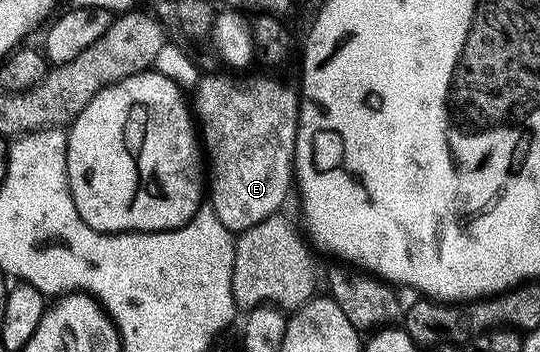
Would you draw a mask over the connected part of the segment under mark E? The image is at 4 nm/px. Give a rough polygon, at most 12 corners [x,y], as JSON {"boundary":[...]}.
{"boundary":[[200,76],[209,207],[232,235],[293,189],[299,99]]}

